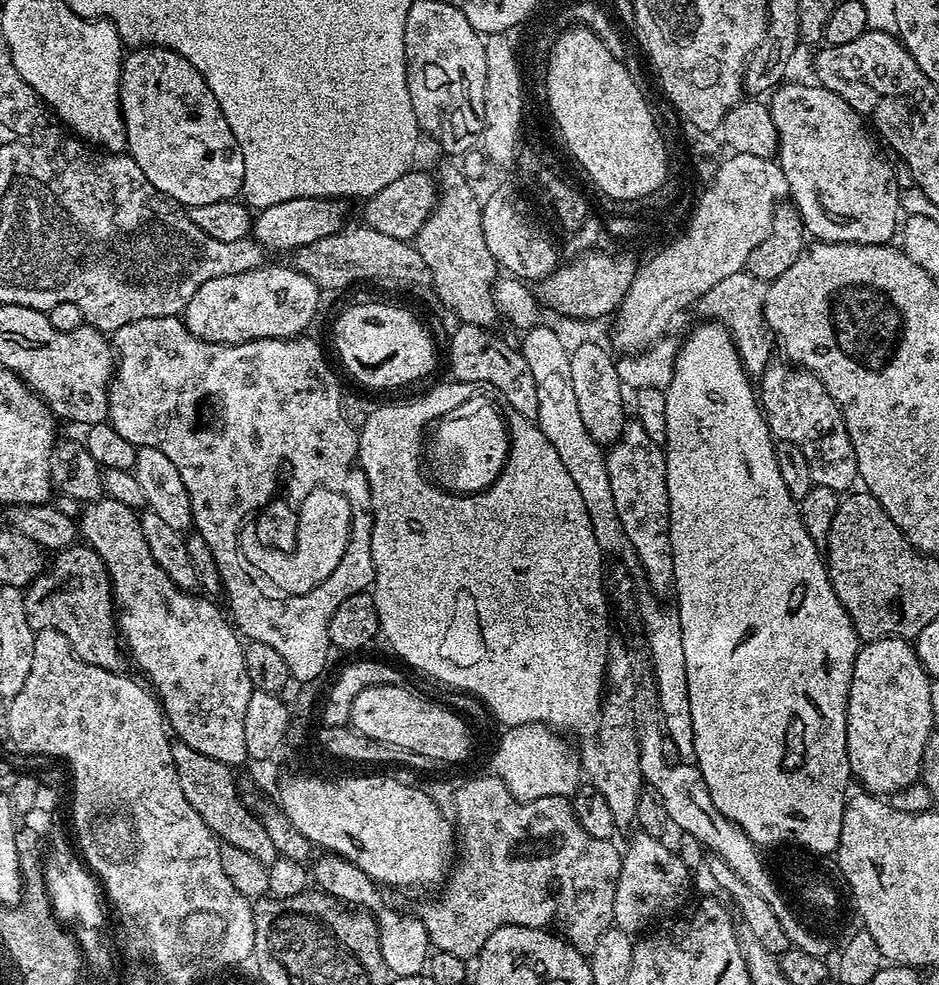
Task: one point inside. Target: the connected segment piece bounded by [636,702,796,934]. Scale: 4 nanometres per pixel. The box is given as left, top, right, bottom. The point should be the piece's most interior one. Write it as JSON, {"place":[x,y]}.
{"place":[682,790]}

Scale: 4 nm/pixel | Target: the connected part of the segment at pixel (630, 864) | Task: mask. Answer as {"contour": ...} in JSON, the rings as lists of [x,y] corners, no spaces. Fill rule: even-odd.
{"contour":[[[648,832],[638,833],[633,838],[632,845],[623,849],[620,858],[620,877],[614,890],[613,925],[629,934],[643,933],[657,923],[655,920],[659,916],[674,911],[683,902],[684,895],[688,892],[688,876],[690,870],[682,866],[682,858],[675,850],[669,845],[667,848]]]}

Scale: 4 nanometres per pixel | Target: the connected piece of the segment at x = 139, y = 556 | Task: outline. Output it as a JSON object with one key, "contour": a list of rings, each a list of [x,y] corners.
{"contour":[[[107,498],[91,501],[85,508],[88,509],[78,516],[79,535],[83,543],[99,554],[106,566],[112,580],[112,599],[116,602],[118,627],[127,655],[131,663],[133,660],[148,675],[147,683],[164,709],[167,727],[179,743],[198,750],[198,754],[206,754],[206,758],[214,758],[229,766],[245,763],[248,760],[246,702],[250,702],[254,689],[250,674],[246,674],[244,644],[229,617],[223,611],[220,613],[211,599],[184,592],[166,578],[166,570],[154,562],[150,546],[146,546],[146,538],[142,538],[137,509]]]}

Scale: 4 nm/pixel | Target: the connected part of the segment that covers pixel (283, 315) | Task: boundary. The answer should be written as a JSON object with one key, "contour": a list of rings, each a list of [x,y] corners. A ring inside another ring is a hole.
{"contour":[[[265,263],[262,268],[246,270],[246,274],[226,274],[218,278],[210,278],[210,282],[202,282],[198,290],[194,290],[194,298],[184,307],[182,319],[184,325],[198,338],[215,344],[241,344],[262,338],[299,337],[312,324],[316,311],[320,308],[322,290],[309,276],[296,268],[280,264]]]}

